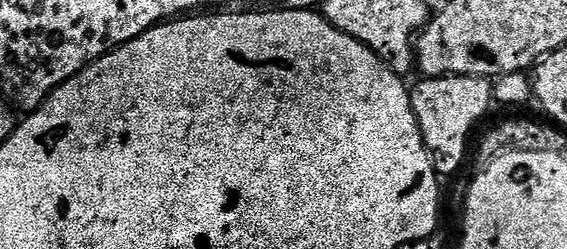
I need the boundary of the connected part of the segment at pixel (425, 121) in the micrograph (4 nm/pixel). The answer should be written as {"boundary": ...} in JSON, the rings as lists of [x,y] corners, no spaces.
{"boundary":[[[429,77],[411,86],[412,106],[418,127],[424,136],[429,153],[436,160],[436,172],[456,173],[468,149],[472,128],[494,105],[494,85],[487,77]]]}

